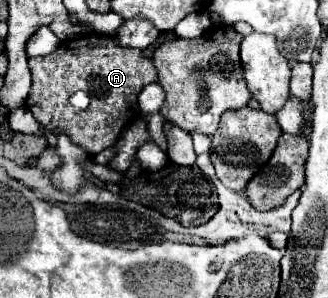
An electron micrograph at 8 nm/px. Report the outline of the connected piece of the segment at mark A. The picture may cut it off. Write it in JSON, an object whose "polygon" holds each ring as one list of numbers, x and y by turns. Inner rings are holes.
{"polygon":[[95,32,63,40,59,48,47,56,29,58,29,70,33,86,27,96,27,108,35,120,53,134,69,134,73,142,93,156,113,146,119,134,141,116,137,96,147,84,157,82,153,62,143,56,139,48,121,46,113,36],[77,90,89,94,91,104,87,110,77,110,69,104,69,96]]}

